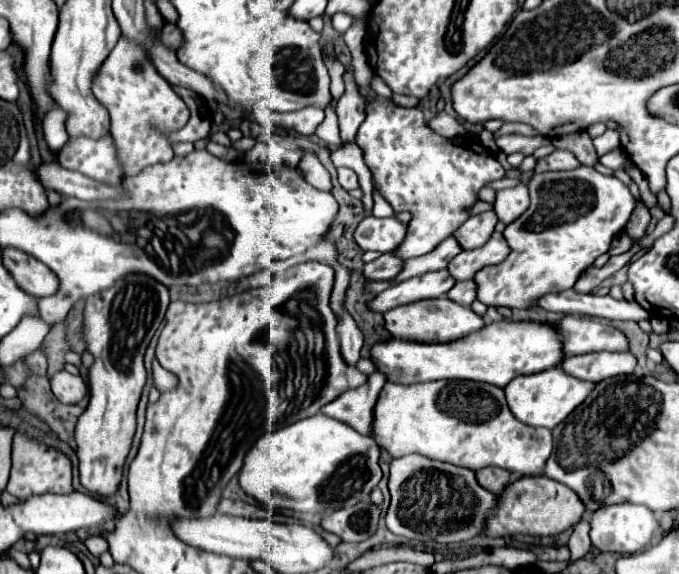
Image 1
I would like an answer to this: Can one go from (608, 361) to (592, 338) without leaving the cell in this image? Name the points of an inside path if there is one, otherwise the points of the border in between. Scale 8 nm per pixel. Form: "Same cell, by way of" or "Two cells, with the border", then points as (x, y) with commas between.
Two cells, with the border (566, 357), (603, 351), (629, 351)

